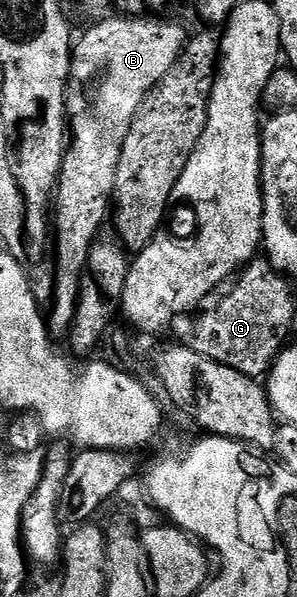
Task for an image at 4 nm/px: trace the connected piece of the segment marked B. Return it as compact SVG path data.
M109 18L89 30L72 47L74 83L85 86L97 78L97 91L93 98L85 94L82 106L71 110L71 148L66 149L65 163L61 165L61 176L55 191L55 246L57 242L57 274L53 278L53 298L47 310L47 327L50 335L68 335L73 318L77 315L77 300L81 297L81 275L89 264L89 250L102 233L101 224L110 217L111 199L115 188L115 176L119 156L123 152L123 140L133 123L133 117L147 92L170 73L185 48L187 33L173 22L152 22L149 18Z

